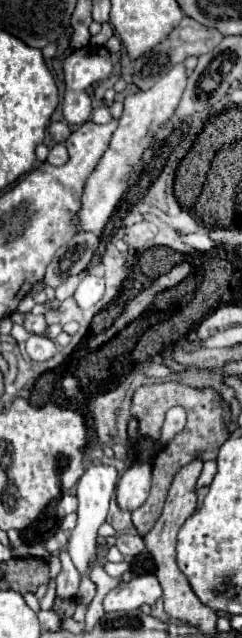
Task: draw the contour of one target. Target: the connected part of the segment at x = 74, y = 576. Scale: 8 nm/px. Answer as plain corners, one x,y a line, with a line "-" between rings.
68,550
60,552
60,562
62,562
62,570
56,578
56,596
64,598
64,600
72,600
78,594
78,586
80,586
80,572
74,566

